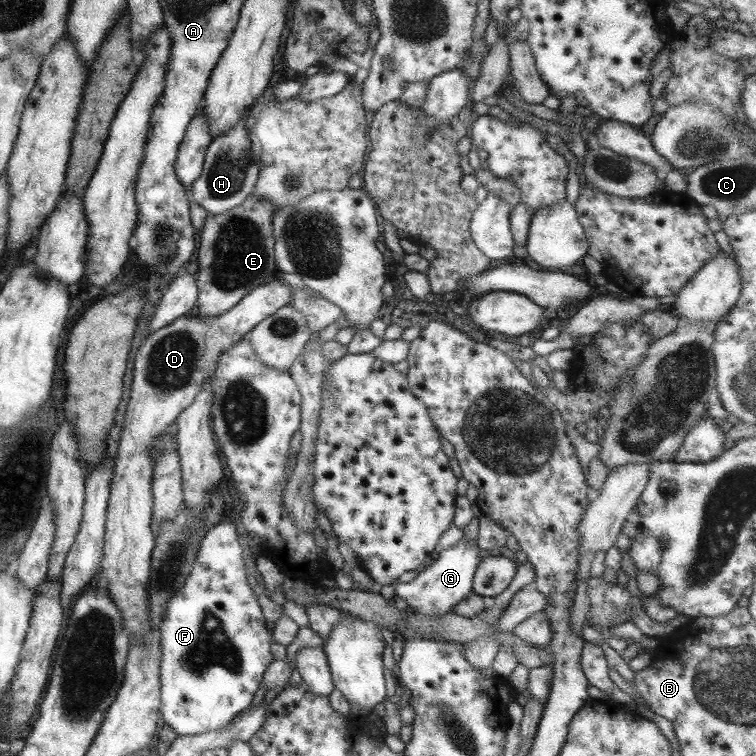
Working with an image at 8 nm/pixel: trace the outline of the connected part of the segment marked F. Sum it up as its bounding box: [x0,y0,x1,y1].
[158,518,285,735]

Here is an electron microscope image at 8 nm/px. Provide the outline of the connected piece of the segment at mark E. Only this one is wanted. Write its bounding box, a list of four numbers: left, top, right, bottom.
[197,193,277,317]

